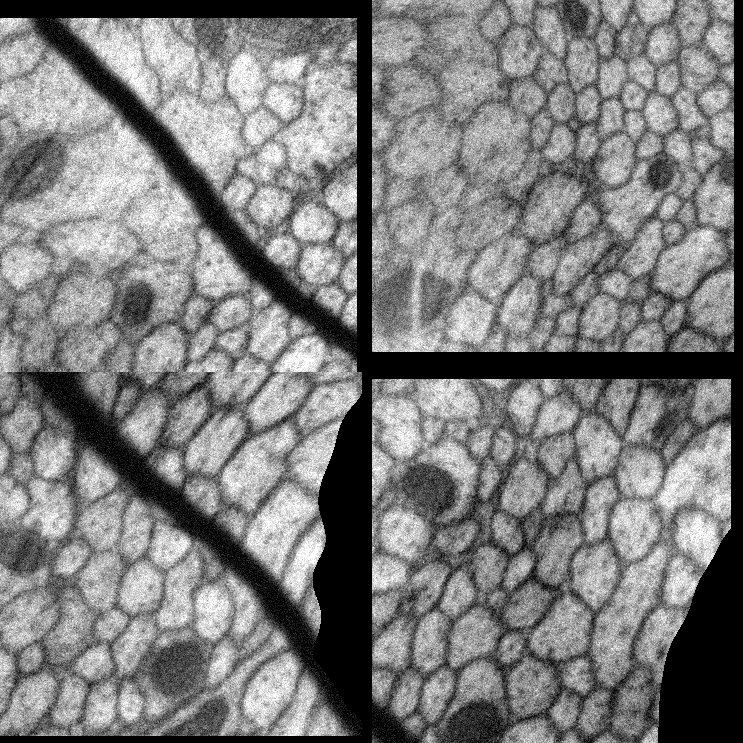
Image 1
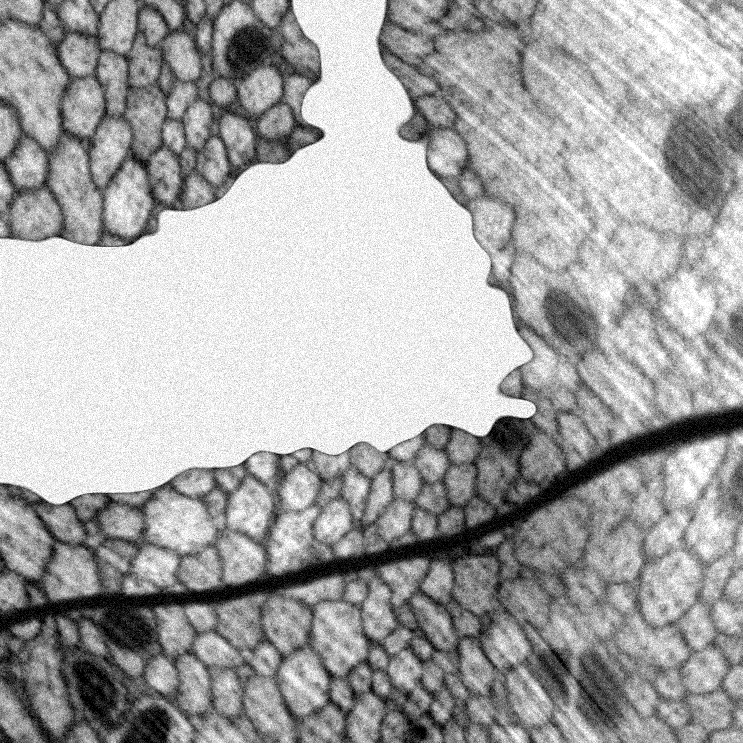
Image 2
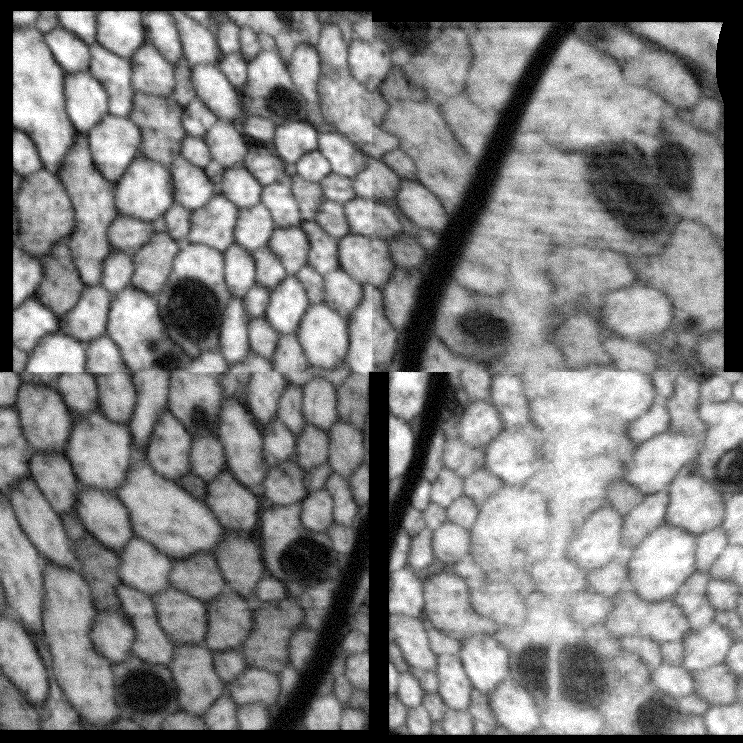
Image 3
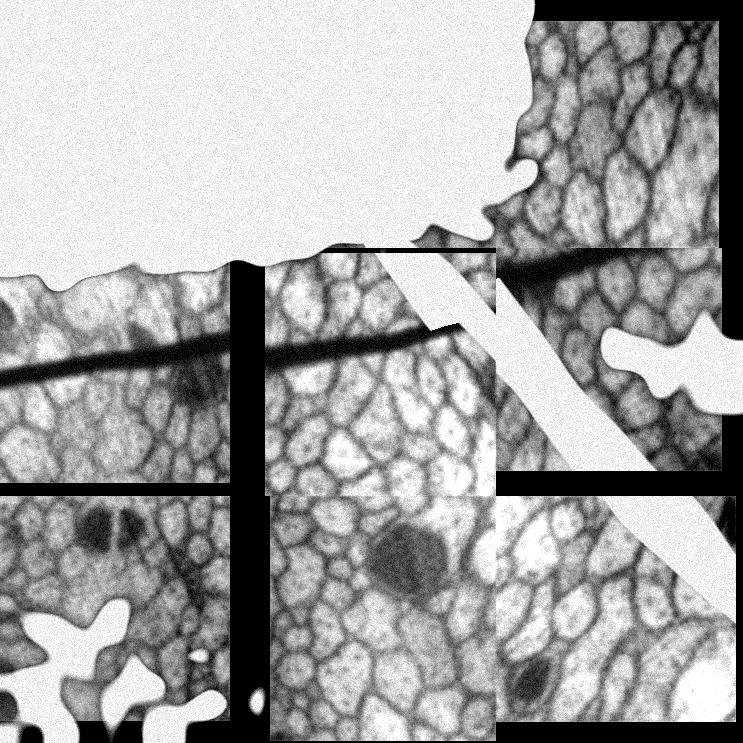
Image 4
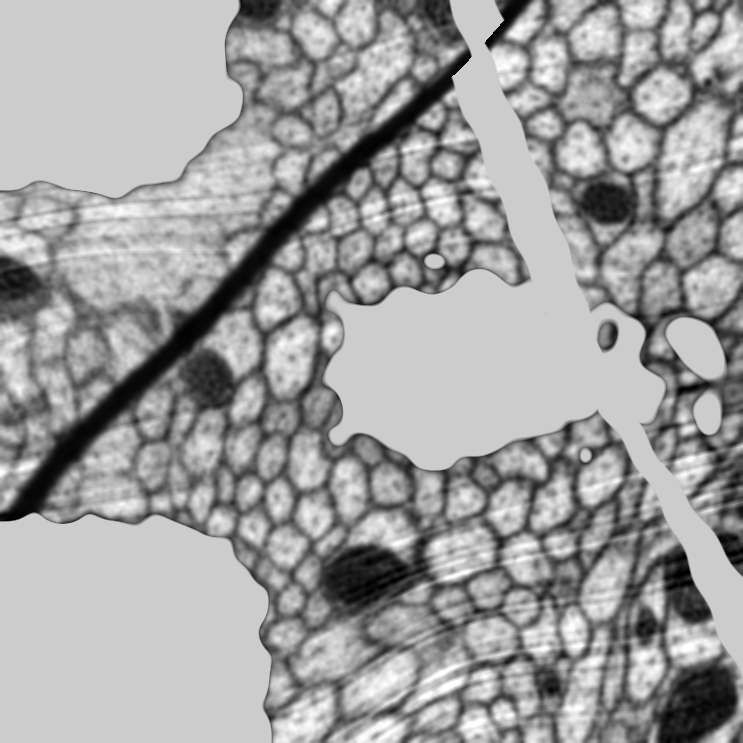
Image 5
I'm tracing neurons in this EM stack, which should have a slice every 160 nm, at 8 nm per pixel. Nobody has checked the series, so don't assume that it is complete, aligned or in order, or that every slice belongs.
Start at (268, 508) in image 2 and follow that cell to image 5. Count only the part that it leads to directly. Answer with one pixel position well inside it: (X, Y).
(468, 500)

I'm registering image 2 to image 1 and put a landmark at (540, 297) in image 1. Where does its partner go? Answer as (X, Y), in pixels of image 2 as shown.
(453, 652)

